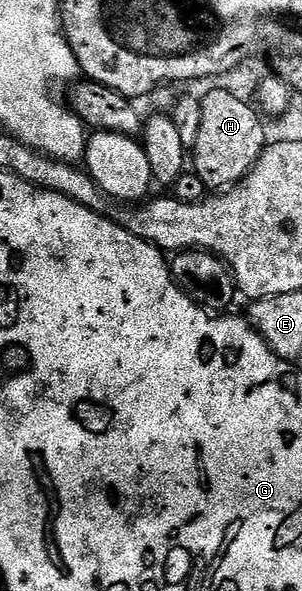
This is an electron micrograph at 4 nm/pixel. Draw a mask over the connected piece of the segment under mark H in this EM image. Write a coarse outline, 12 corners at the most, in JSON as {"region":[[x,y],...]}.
{"region":[[223,88],[202,97],[193,171],[244,180],[267,147],[260,113]]}

